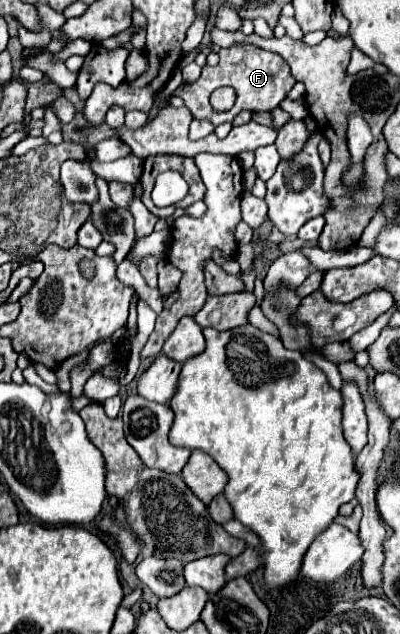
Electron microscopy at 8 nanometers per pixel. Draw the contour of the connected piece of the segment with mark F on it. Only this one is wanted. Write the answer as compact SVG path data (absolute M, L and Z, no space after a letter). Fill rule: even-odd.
M242 44L242 46L230 46L220 50L220 62L216 66L204 66L202 76L194 84L180 84L172 96L180 96L184 100L184 106L192 112L196 120L210 120L214 126L222 122L232 122L234 116L242 110L250 112L270 112L274 110L286 94L294 86L294 78L290 76L288 64L274 52L266 52L258 46ZM220 84L230 84L236 90L236 104L228 112L216 112L210 106L210 94L220 88Z

